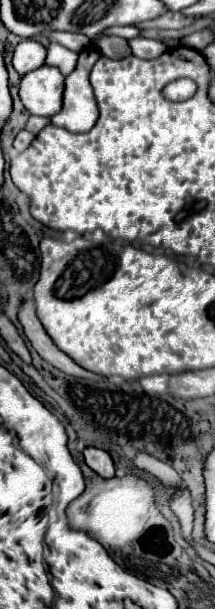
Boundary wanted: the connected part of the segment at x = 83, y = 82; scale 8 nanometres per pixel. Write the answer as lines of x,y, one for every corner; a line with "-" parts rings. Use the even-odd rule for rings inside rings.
79,60
79,66
65,78
63,108
51,118
53,126
69,132
87,132
97,122
97,104
89,84
89,72
95,62

